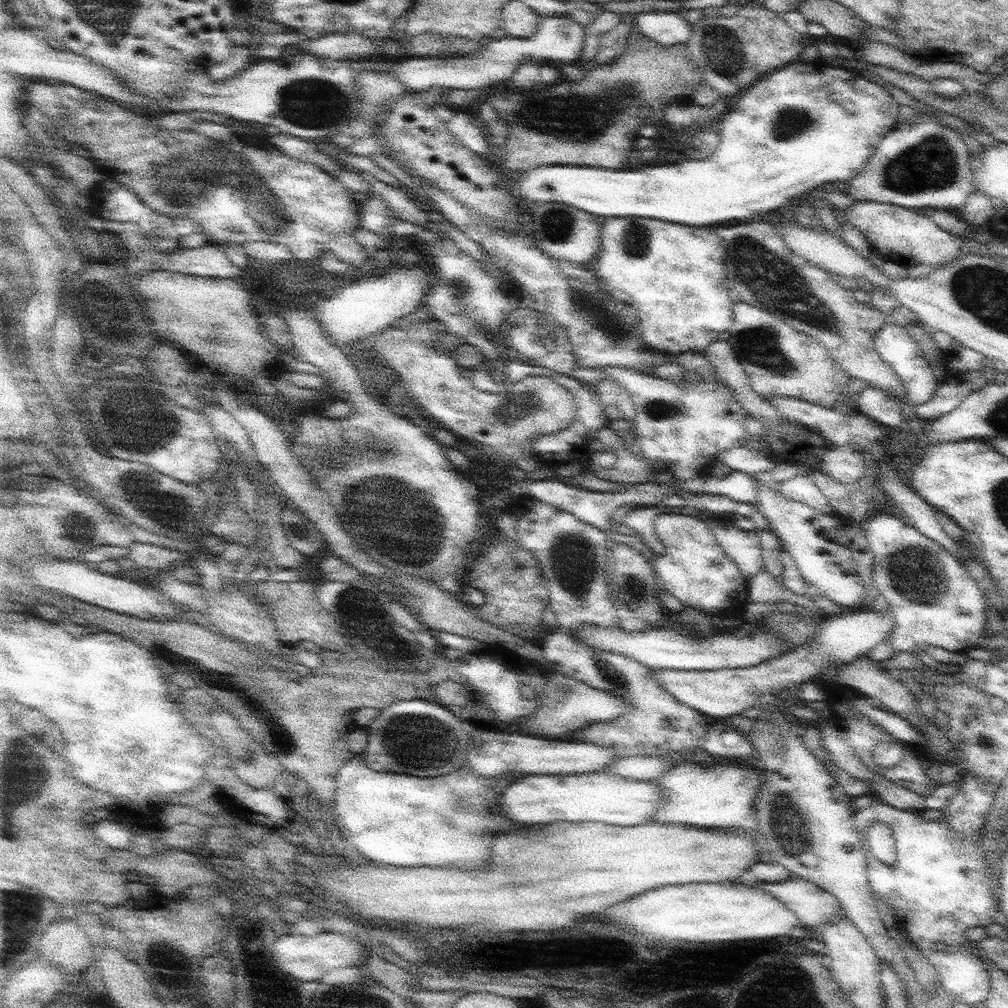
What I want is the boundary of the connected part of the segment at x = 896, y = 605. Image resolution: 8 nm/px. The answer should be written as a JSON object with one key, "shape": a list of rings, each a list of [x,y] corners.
{"shape":[[[877,511],[860,524],[874,553],[873,577],[876,591],[885,597],[895,618],[894,632],[888,642],[896,653],[907,652],[917,656],[920,651],[927,652],[928,646],[960,652],[976,648],[990,639],[991,634],[988,634],[986,628],[986,596],[966,566],[962,565],[960,558],[948,552],[939,542],[924,536],[911,523],[906,524],[898,513]]]}

